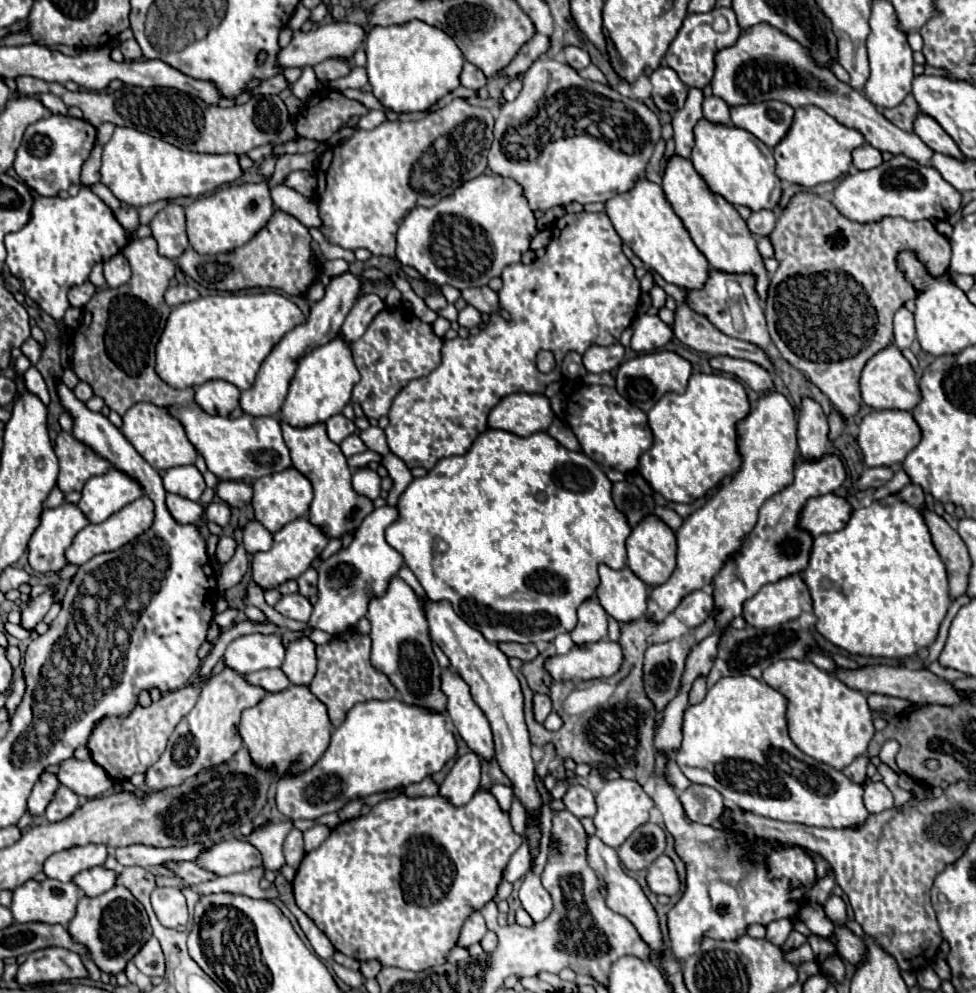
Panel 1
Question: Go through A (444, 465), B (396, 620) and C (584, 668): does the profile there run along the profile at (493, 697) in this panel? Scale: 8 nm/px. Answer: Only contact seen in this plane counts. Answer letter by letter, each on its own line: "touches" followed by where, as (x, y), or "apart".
A: touches (464, 620)
B: touches (427, 622)
C: apart

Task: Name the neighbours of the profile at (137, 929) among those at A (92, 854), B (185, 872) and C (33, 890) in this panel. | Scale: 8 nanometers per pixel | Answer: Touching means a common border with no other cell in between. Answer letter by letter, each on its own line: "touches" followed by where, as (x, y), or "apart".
A: apart
B: apart
C: touches (75, 911)

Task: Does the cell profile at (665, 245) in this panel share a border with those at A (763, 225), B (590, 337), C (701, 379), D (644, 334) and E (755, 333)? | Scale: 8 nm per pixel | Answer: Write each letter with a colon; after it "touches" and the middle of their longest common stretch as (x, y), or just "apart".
A: apart
B: touches (613, 226)
C: apart
D: apart
E: touches (703, 287)

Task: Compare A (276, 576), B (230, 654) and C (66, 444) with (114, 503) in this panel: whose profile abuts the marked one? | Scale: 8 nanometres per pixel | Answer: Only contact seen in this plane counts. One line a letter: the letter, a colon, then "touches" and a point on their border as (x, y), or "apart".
A: apart
B: apart
C: touches (92, 477)

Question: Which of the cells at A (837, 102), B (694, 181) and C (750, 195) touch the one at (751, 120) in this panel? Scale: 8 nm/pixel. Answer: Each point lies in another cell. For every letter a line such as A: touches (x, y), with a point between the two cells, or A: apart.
A: touches (765, 101)
B: apart
C: touches (752, 135)

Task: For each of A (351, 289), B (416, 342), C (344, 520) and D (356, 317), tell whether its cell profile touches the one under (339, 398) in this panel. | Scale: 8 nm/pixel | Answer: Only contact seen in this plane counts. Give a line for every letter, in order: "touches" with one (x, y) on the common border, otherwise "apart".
A: touches (298, 365)
B: touches (356, 369)
C: touches (300, 427)
D: touches (344, 339)

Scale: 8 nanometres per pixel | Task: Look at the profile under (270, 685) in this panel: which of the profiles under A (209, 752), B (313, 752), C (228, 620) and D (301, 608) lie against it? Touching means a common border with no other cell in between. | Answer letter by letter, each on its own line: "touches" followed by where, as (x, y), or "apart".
A: touches (253, 685)
B: touches (279, 691)
C: apart
D: apart

